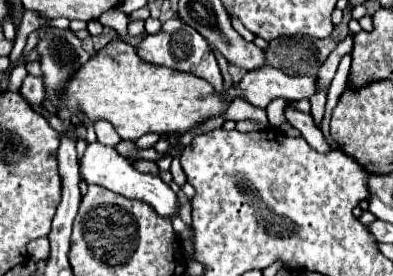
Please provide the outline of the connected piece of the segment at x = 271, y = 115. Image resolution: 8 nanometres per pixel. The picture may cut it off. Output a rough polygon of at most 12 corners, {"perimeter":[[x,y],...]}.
{"perimeter":[[278,98],[266,107],[272,126],[287,122],[284,115],[286,100]]}

